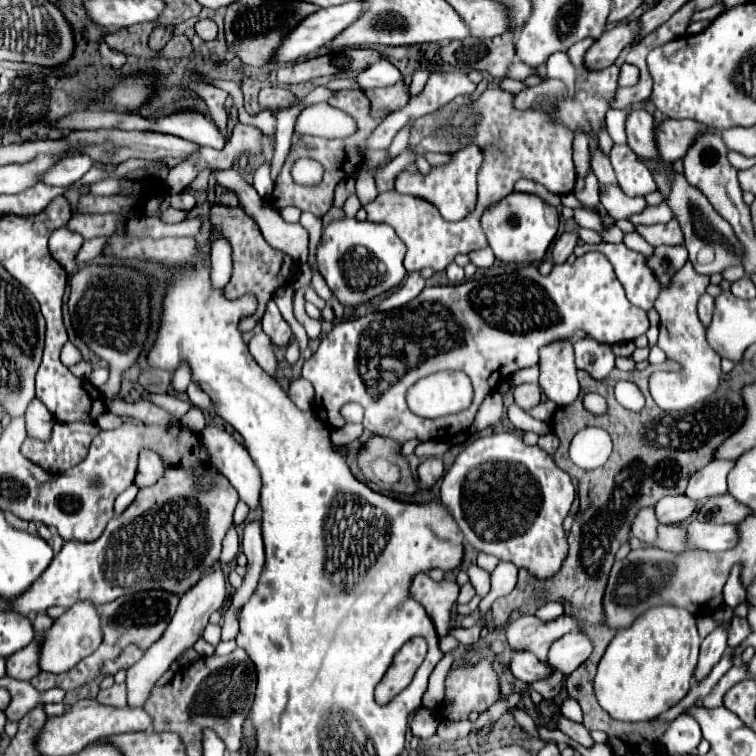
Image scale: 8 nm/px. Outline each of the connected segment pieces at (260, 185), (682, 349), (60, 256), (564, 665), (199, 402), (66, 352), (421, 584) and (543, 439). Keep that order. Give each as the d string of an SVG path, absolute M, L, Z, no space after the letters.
M263 163L253 175L253 187L263 199L269 199L273 193L273 181L271 181L269 173L271 173L271 163Z
M687 261L673 277L667 287L661 289L655 309L661 317L659 321L659 341L657 347L665 351L667 359L681 363L679 373L651 373L649 377L649 391L655 403L665 411L685 411L695 403L707 399L711 391L719 385L721 377L721 357L705 343L705 327L697 317L697 301L705 293L709 285L707 275L695 273L691 263Z
M67 227L53 231L51 239L49 239L49 249L51 249L53 259L69 273L73 273L77 269L75 257L79 253L81 245L83 245L83 237Z
M571 631L553 641L547 663L553 669L559 669L563 675L569 675L575 667L579 667L579 663L583 663L583 659L587 659L587 655L591 655L589 639L579 631Z
M191 381L191 383L189 383L189 387L187 387L187 395L189 395L191 403L193 403L193 405L197 405L199 409L207 409L207 407L211 405L209 395L207 395L207 393L203 393L203 391L201 391L201 387L199 387L195 381Z
M67 343L67 345L61 349L61 361L63 361L67 367L79 363L81 359L83 359L83 357L81 357L79 349L77 349L73 343Z
M417 575L411 583L411 595L419 599L419 603L425 607L429 617L435 623L435 629L439 637L447 637L451 631L451 613L453 605L459 595L459 585L455 581L433 581L429 575Z
M547 433L547 435L541 435L541 437L539 437L537 445L539 445L539 447L543 447L543 451L545 451L545 453L553 455L553 453L557 451L557 447L559 447L559 439L557 439L557 435Z

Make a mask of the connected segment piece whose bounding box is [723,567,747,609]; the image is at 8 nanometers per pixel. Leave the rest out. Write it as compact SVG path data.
M735 567L735 569L731 571L731 575L729 575L729 581L727 581L725 589L723 589L723 597L725 597L725 603L727 603L731 609L747 599L745 589L743 589L743 585L741 585L741 581L739 581L739 569L737 569L737 567Z

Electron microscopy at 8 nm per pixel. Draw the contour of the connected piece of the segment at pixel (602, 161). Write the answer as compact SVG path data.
M597 149L595 155L593 155L593 171L597 175L597 179L603 183L603 185L615 185L617 179L615 179L615 171L611 167L611 161Z

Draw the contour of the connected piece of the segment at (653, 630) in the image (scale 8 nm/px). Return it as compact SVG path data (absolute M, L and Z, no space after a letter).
M653 607L651 611L639 615L635 623L627 629L619 629L609 643L603 659L599 661L599 671L595 677L595 695L599 705L619 721L651 721L665 713L669 707L677 705L691 687L691 677L697 667L701 637L695 627L695 617L679 607Z

